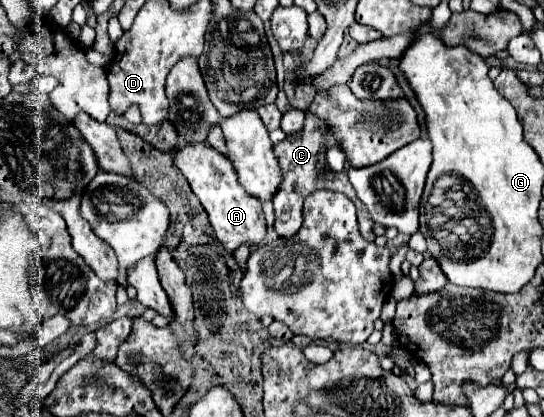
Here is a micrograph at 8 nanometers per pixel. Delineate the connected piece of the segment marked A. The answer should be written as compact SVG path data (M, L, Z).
M184 140L184 144L174 148L170 156L174 164L180 168L180 172L186 176L192 192L202 202L204 210L208 212L216 238L224 244L228 252L234 252L244 242L250 242L252 246L262 242L266 234L266 220L262 206L258 198L246 194L246 190L242 190L242 186L236 182L236 172L224 154L214 150L208 142L192 144Z

